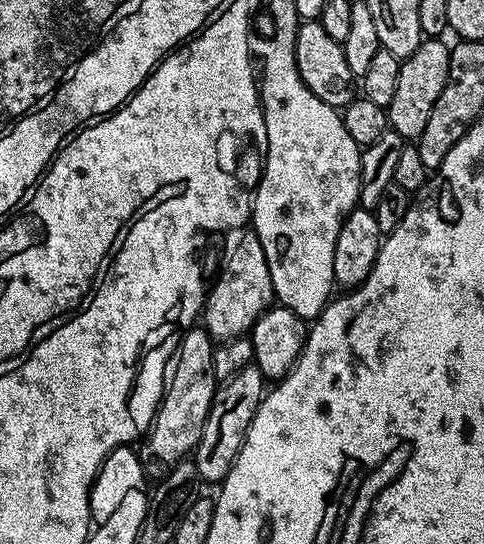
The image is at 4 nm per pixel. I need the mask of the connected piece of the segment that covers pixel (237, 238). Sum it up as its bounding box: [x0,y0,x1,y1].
[201,226,275,342]

